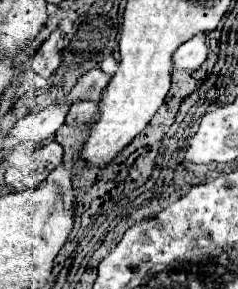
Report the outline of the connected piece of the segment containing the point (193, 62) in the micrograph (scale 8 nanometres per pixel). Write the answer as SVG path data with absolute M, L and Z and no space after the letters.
M196 34L174 52L174 68L198 70L208 56L208 34Z

